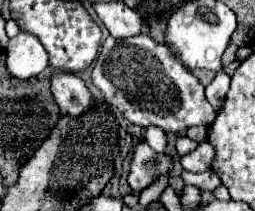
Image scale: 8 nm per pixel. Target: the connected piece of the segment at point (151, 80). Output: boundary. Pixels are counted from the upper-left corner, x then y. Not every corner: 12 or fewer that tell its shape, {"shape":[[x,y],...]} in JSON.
{"shape":[[146,34],[108,36],[90,78],[142,128],[210,126],[204,86]]}

